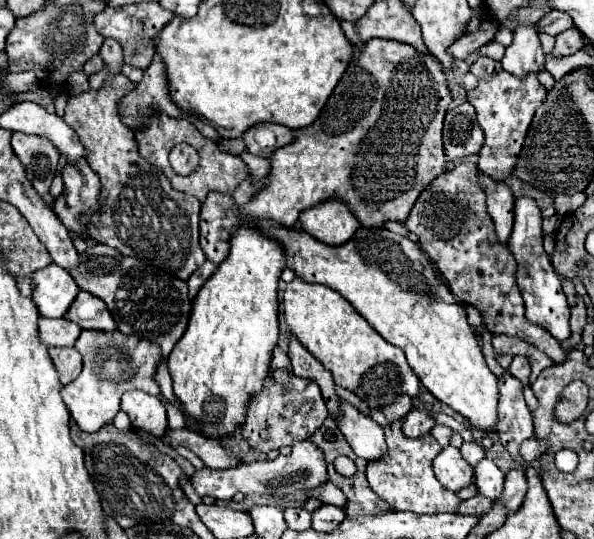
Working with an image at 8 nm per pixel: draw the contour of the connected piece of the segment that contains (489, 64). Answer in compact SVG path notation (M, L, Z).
M480 56L480 58L470 66L470 72L472 72L474 76L492 74L492 72L498 72L498 70L502 70L500 62L496 62L496 60L492 60L492 58L484 58L484 56Z

